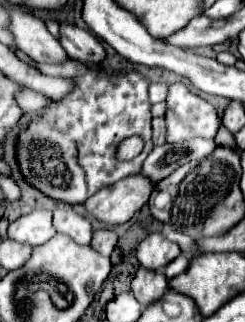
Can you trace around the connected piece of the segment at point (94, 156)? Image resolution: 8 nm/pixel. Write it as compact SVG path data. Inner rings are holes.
M88 61L82 65L86 65L90 69L90 73L74 77L72 79L74 89L68 95L64 95L62 99L48 99L46 107L42 109L42 113L38 117L20 125L18 137L16 137L16 161L18 161L18 169L20 169L22 177L34 189L44 193L46 197L56 199L56 201L64 201L68 205L84 203L98 189L114 185L120 179L126 179L130 175L140 173L144 159L154 149L152 127L150 127L152 103L148 101L150 79L142 73L136 73L136 71L118 73L118 75L106 73L102 67L88 63ZM132 135L140 135L144 139L144 151L138 157L134 157L132 161L116 159L118 145Z

